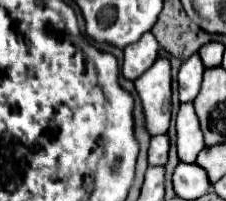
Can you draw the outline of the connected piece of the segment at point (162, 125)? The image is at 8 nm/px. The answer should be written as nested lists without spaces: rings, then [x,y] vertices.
[[[157,58],[155,64],[135,80],[135,88],[147,118],[147,130],[151,136],[163,134],[169,128],[171,80],[171,62],[167,58]]]

